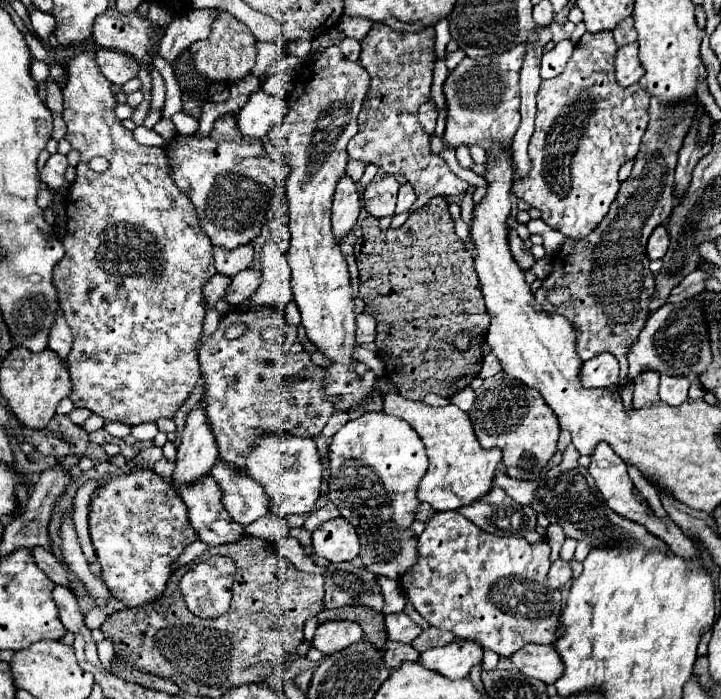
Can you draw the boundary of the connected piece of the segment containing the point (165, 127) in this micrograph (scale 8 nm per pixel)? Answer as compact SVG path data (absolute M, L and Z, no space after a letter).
M159 119L159 121L155 123L153 131L159 133L165 141L171 141L171 139L175 137L175 125L173 125L173 121L169 121L169 119Z

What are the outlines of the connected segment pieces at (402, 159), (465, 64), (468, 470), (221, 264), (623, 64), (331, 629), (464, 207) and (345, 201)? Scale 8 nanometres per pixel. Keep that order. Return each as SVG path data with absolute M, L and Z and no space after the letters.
M373 23L361 41L361 65L371 75L371 87L359 113L359 133L349 141L349 157L363 163L375 163L385 173L401 173L421 197L425 193L441 197L459 197L469 183L459 179L441 155L421 153L429 149L429 135L417 121L417 109L429 101L433 65L435 65L435 31L423 27L417 33L399 33L383 23Z
M515 45L513 49L501 53L501 55L485 55L481 59L471 59L471 57L463 57L463 61L449 71L443 91L445 91L445 99L447 99L447 123L445 123L445 133L443 133L443 143L449 149L457 149L461 145L467 147L483 147L485 151L493 145L501 145L501 147L509 147L521 115L519 115L519 71L521 71L521 63L523 63L523 55L525 55L525 45Z
M387 393L383 399L383 411L407 421L427 449L429 469L417 487L419 501L429 503L435 511L455 511L463 505L479 501L491 491L497 465L501 463L501 451L483 449L479 445L465 411L461 411L457 405L429 407L421 401L409 401L397 393Z
M243 245L243 247L237 247L233 251L227 251L227 249L217 249L215 247L215 269L219 275L225 275L225 277L233 277L235 273L239 273L241 269L249 269L251 267L251 261L253 261L253 245Z
M629 43L627 47L619 47L615 55L615 73L621 87L633 85L643 75L643 67L637 57L637 43Z
M325 621L317 627L313 645L323 655L333 655L337 651L343 651L351 643L357 643L363 637L363 631L357 623L351 621Z
M467 191L467 195L465 195L465 199L463 199L463 203L461 203L461 217L463 217L463 221L471 227L471 219L473 219L473 199L471 199L471 191Z
M345 175L337 183L337 189L333 195L333 211L331 211L333 235L337 241L343 241L345 235L357 225L359 211L361 211L361 205L359 205L357 183Z

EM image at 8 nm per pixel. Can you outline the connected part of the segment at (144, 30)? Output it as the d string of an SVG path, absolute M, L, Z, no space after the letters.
M107 9L105 13L97 15L95 25L93 25L93 37L95 37L97 45L107 47L107 49L123 51L123 53L135 57L141 63L151 63L153 55L157 53L157 41L161 39L159 33L151 31L151 23L145 17L139 17L135 13L119 15L115 9Z

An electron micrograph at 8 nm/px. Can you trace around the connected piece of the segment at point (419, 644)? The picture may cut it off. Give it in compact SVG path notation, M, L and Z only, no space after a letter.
M427 627L421 631L421 635L413 641L413 647L421 653L421 651L427 651L431 647L439 647L439 645L447 645L455 641L455 635L451 635L449 631L443 631L443 629L435 629L435 627Z

